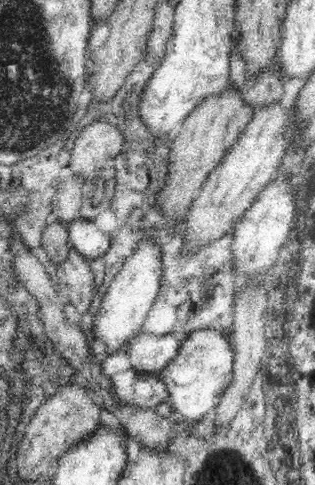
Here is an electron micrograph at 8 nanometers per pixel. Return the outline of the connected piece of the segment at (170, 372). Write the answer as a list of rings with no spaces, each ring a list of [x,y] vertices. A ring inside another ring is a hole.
[[[194,329],[189,333],[173,360],[158,374],[166,382],[167,403],[172,412],[178,411],[188,422],[197,422],[207,413],[214,413],[232,381],[232,349],[225,331]]]

